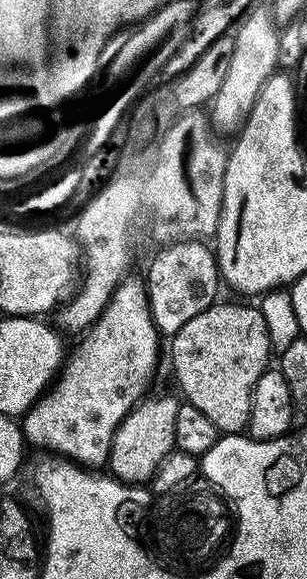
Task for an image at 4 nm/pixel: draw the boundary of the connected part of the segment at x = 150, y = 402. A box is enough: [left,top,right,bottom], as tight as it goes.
[106,394,181,485]

